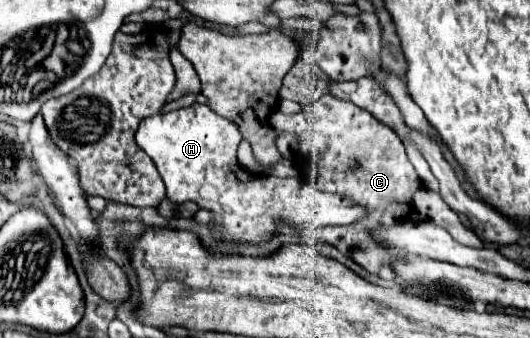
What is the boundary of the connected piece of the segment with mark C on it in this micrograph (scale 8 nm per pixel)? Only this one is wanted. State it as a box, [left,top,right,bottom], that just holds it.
[270,95,482,275]

